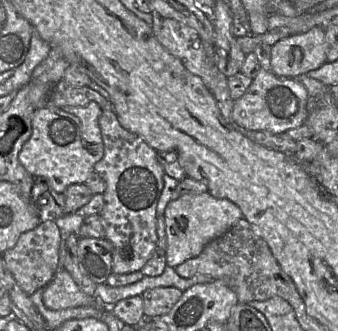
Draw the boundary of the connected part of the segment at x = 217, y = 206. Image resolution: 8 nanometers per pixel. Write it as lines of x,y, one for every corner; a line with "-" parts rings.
208,192
185,194
171,200
164,213
166,230
166,264
176,268
186,260
197,257
204,247
215,238
223,235
240,219
241,210
226,199
216,199

